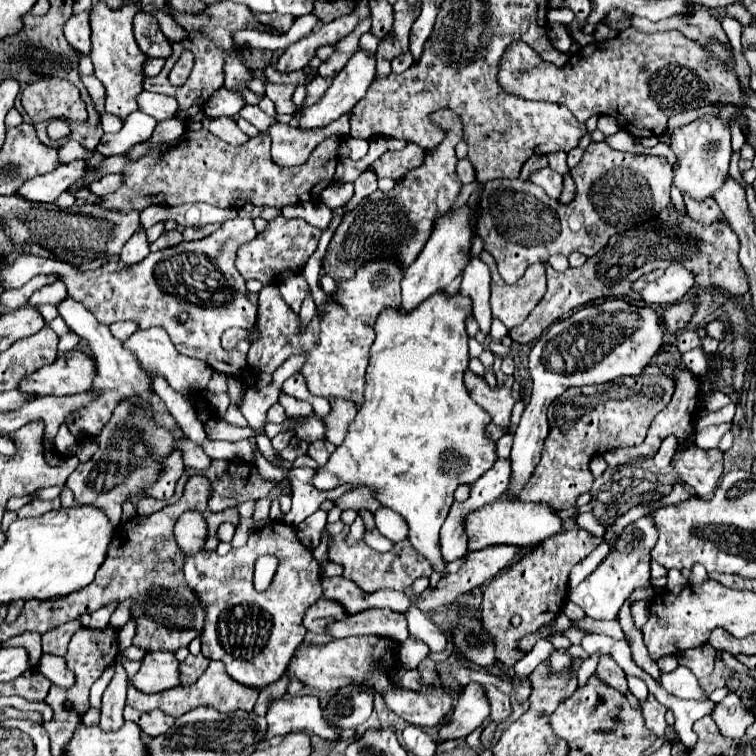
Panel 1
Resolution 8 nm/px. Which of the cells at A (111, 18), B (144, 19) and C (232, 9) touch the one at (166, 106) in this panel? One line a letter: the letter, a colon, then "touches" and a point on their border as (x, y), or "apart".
A: touches (136, 99)
B: apart
C: touches (166, 95)

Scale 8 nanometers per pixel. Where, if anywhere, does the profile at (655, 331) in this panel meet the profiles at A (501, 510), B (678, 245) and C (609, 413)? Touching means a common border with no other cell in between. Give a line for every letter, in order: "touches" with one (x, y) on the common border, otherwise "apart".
A: touches (510, 499)
B: touches (574, 311)
C: touches (551, 403)

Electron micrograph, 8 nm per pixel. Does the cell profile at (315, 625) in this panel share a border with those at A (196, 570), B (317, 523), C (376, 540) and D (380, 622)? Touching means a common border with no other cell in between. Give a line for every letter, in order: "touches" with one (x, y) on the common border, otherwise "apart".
A: touches (305, 611)
B: apart
C: apart
D: touches (334, 621)

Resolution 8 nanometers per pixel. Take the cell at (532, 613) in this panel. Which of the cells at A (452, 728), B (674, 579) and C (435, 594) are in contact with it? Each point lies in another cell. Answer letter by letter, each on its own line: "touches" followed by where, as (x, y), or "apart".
A: apart
B: apart
C: touches (502, 570)

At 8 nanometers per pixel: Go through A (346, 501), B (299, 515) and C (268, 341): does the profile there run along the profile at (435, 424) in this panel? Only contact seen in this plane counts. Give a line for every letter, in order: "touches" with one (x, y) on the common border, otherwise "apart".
A: touches (370, 491)
B: touches (331, 489)
C: touches (370, 346)

